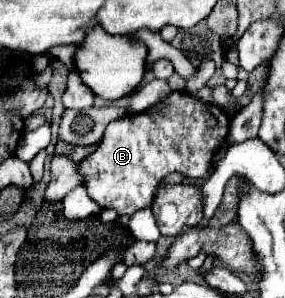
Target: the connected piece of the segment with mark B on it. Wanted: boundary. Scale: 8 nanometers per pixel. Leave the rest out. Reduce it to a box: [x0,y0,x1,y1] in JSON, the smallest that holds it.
[80,92,230,216]

